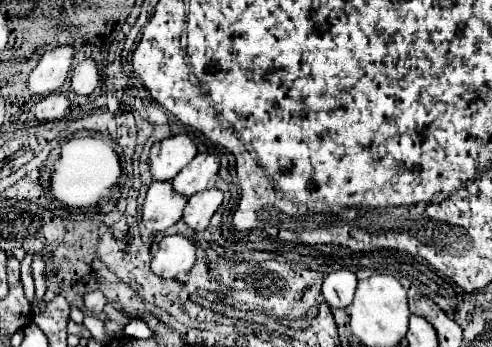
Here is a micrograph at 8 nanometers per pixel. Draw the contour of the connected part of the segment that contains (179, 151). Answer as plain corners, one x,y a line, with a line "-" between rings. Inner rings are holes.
172,135
158,141
150,149
150,171
156,181
170,181
182,171
194,157
198,149
190,135

